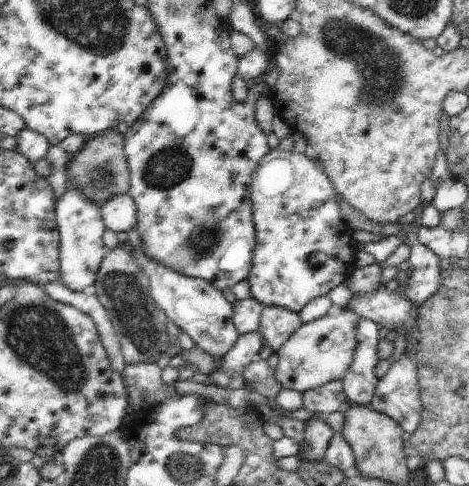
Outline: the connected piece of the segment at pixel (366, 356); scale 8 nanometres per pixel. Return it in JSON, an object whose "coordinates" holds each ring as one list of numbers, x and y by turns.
{"coordinates":[[361,318,357,322,357,352,353,358,353,364,349,366,347,374,343,376,343,390,347,396,347,404,357,404,357,406,369,406,373,392,377,388,379,378,375,376,377,368,377,344,379,336,377,326,373,320]]}

